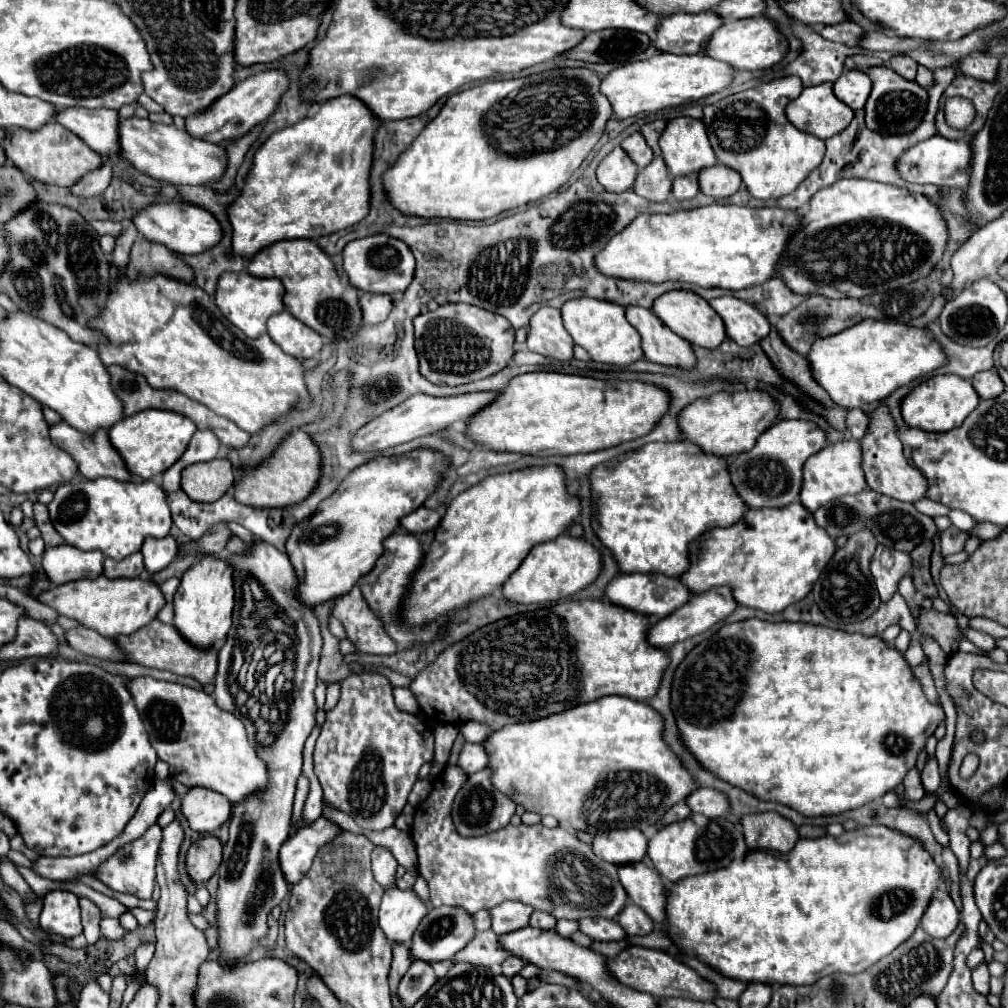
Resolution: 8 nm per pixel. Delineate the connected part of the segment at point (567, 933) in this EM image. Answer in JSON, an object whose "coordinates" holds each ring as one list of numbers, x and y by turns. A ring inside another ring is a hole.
{"coordinates":[[559,919,559,921,557,921,557,927,555,927,555,931,557,931,561,937,571,937,571,935,577,931,577,921]]}

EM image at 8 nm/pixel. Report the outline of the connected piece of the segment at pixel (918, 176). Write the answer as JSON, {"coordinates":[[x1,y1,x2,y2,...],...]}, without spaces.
{"coordinates":[[933,135,927,141,921,141,909,147,897,159,897,173,909,183,931,183,937,187,957,187,963,189,967,181,969,167,969,141,949,141,941,135]]}

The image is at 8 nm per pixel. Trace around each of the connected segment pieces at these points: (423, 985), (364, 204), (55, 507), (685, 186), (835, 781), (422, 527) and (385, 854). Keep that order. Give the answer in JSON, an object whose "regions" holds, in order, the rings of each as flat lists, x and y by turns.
{"regions":[[[413,961,409,971,405,973,405,977,401,979,401,985,399,985,401,1001,405,1001,407,1007,415,1005,415,1001,421,995,425,995,435,981,437,981,437,975,429,963]],[[341,95,323,103,313,117,305,117,303,121,273,133,253,155,253,165,245,177,241,195,227,205,231,255,253,257,269,243,283,239,319,239,365,219,369,213,369,183,365,183,365,173,369,173,369,137,373,137,377,125,381,123,359,99]],[[109,477,65,483,55,491,55,499,47,505,51,523,57,533,81,551,101,549,105,557,115,561,141,549,145,537,167,537,173,525,165,491,153,481,117,481]],[[697,175,673,179,673,197,675,197,675,199,679,199,679,201,683,201,683,199,693,199,697,193,699,193]],[[745,619,737,623,723,625,717,633,709,639,697,643,685,659,677,665,673,673,673,687,671,687,671,711,675,715,675,723,681,735,683,745,693,757,703,765,705,771,713,773,717,779,739,787,761,801,777,801,787,805,801,815,819,817,819,815,837,815,851,809,857,809,873,799,883,797,887,791,893,791,907,771,915,767,919,751,925,747,927,737,935,731,939,721,945,719,945,713,939,705,933,705,923,695,919,681,913,677,911,667,907,665,905,657,889,647,879,637,865,637,861,633,845,633,839,629,809,625,809,623,769,623,761,619]],[[419,507,419,509,415,509,413,513,401,517,399,525,401,525,401,529,405,529,407,533,419,535,419,533,423,533,423,531,435,529,439,521,441,521,441,511,427,509,427,507]],[[375,847,371,859,373,859,373,875,375,875,375,881,383,889,395,889,397,887,397,879,395,879,397,861,395,861,395,857,387,849]]]}

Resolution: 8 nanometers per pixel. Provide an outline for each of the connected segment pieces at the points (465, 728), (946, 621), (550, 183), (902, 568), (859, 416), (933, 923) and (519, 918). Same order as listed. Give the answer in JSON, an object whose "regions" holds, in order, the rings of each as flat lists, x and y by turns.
{"regions":[[[467,721,459,727,459,735,467,741,467,743,483,743,485,735,489,735,489,727,483,723,475,723,475,721]],[[919,607,917,631,919,631,919,635,927,635,927,637,935,639,947,655,957,651,957,639,961,639,961,631,959,631,953,615]],[[553,69,521,79,487,81,451,95,417,141,381,177,389,203,407,217,481,221,555,193,579,169,613,115,609,101,597,93,599,83,589,69]],[[879,547,871,559,871,573,875,577,875,585,877,585,877,591,881,595,881,601,887,601,897,591,899,579,911,571,911,565,909,565,909,555,901,553,901,551,891,551,893,563,883,565,877,561,881,553,883,553,883,549]],[[849,409,847,411,847,417,845,417,845,425,847,425,847,431,851,431,851,435,855,439,861,439,867,431,867,415,865,411,861,409]],[[937,889,921,917,921,927,931,937,949,937,949,933,953,933,953,929,959,925,959,919,959,911,949,891]],[[507,901,493,907,489,913,491,913,491,929,497,935,505,935,505,933,527,927,533,909,529,909,529,905]]]}

